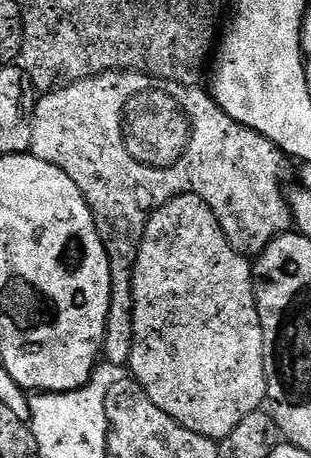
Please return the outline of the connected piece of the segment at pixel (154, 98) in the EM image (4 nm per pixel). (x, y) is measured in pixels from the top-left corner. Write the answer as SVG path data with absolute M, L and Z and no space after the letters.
M121 70L119 72L103 72L97 76L91 76L85 80L73 80L72 83L52 89L51 92L43 93L37 99L36 109L32 115L32 150L31 155L42 158L42 162L50 162L58 166L66 174L78 190L86 198L86 202L92 211L92 217L96 223L96 229L100 231L100 237L108 245L108 261L112 264L112 297L110 298L110 310L106 322L106 334L104 335L104 346L102 356L109 364L117 366L127 365L134 342L134 298L132 297L132 269L136 266L136 252L140 248L140 239L144 237L144 228L148 225L149 215L161 208L166 202L170 202L176 196L197 196L202 198L214 210L218 222L222 226L227 238L240 252L249 258L255 258L266 250L266 246L274 239L284 235L293 227L292 208L288 204L286 188L280 183L288 172L289 157L270 138L266 138L253 128L247 128L242 122L236 122L218 106L218 102L212 97L211 91L203 87L190 84L179 84L173 80L163 80L161 76L150 76L147 72L134 72Z

